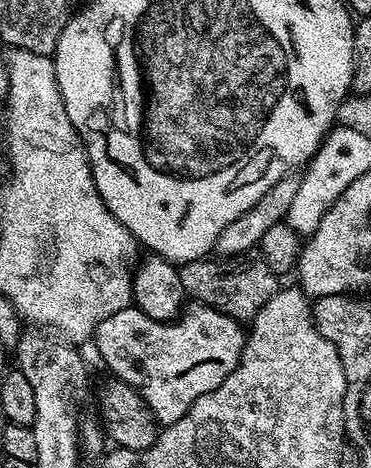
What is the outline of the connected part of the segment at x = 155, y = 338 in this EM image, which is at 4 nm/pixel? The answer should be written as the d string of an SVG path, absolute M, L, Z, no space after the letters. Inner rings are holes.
M190 302L183 307L180 315L172 320L157 320L148 318L136 306L131 306L112 314L112 318L104 318L100 326L94 331L92 344L98 347L98 356L106 363L106 368L111 377L115 380L128 382L144 398L144 402L152 410L152 414L157 418L159 425L175 424L188 414L192 402L196 398L204 398L240 362L240 354L246 345L247 329L239 321L232 319L228 314L220 314L207 304Z

